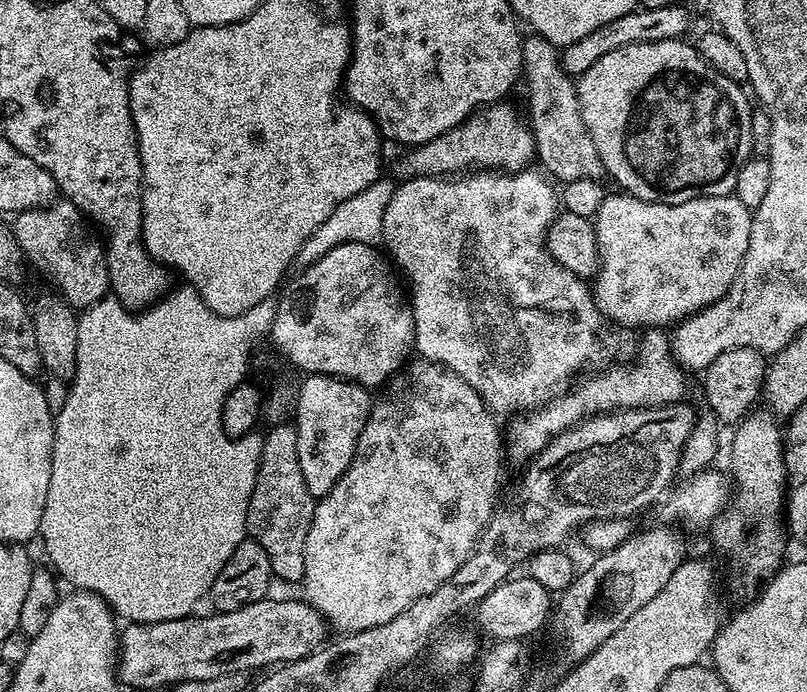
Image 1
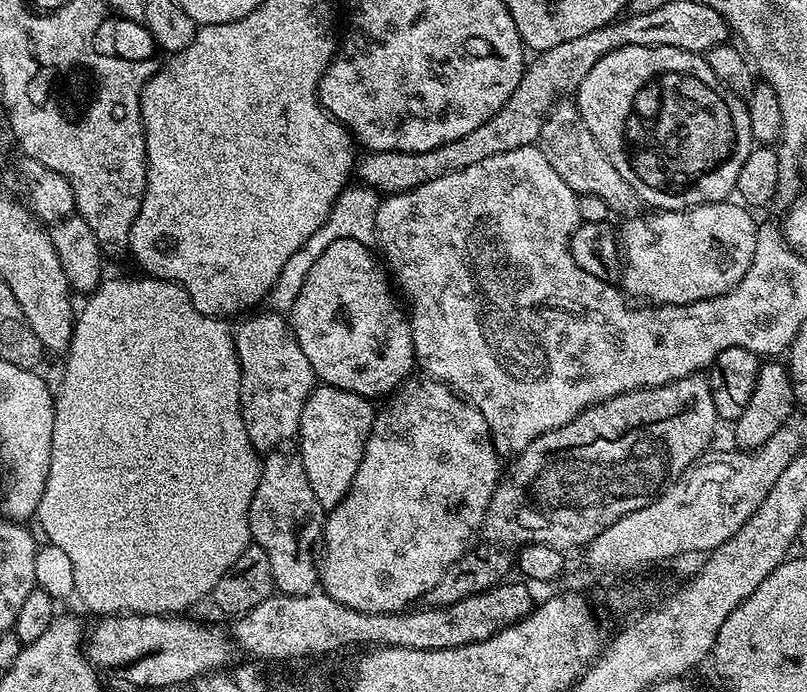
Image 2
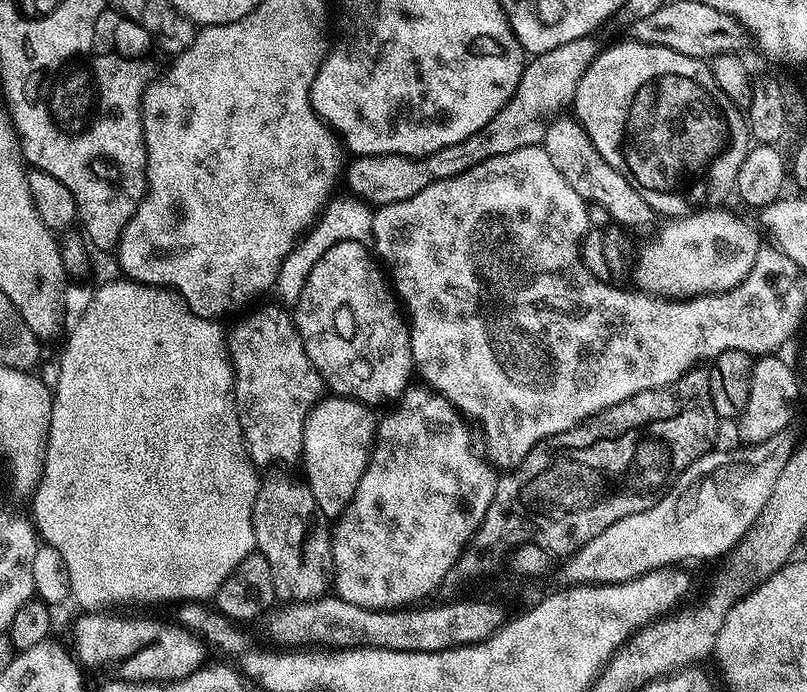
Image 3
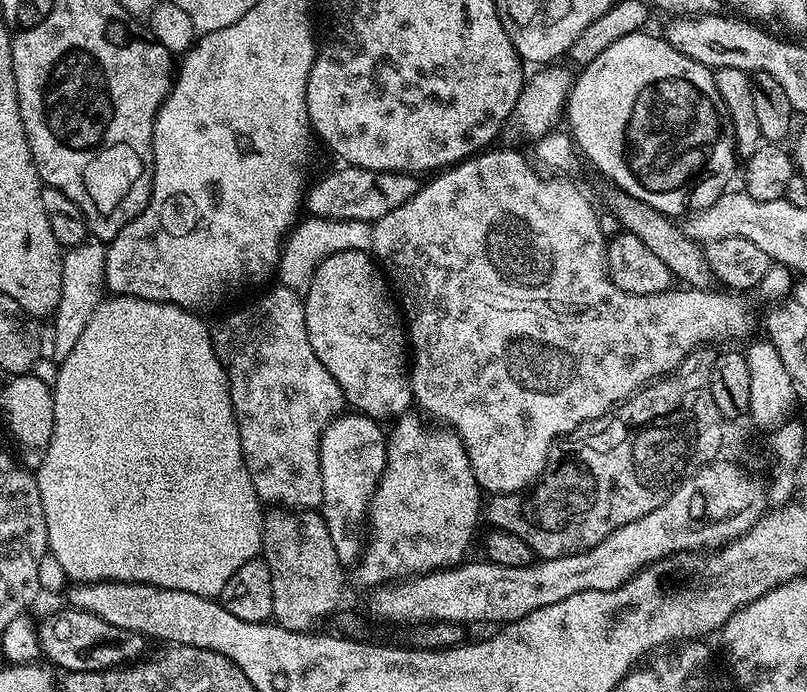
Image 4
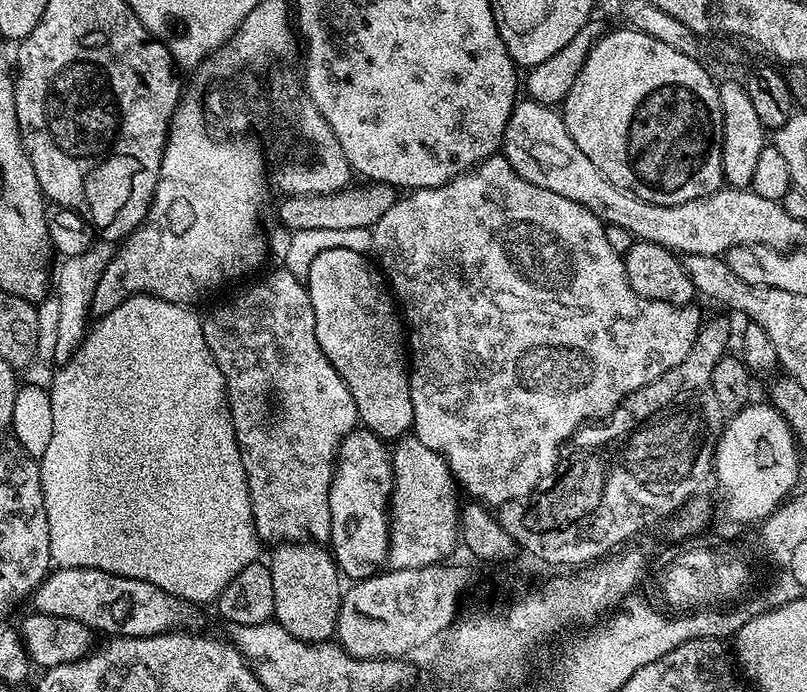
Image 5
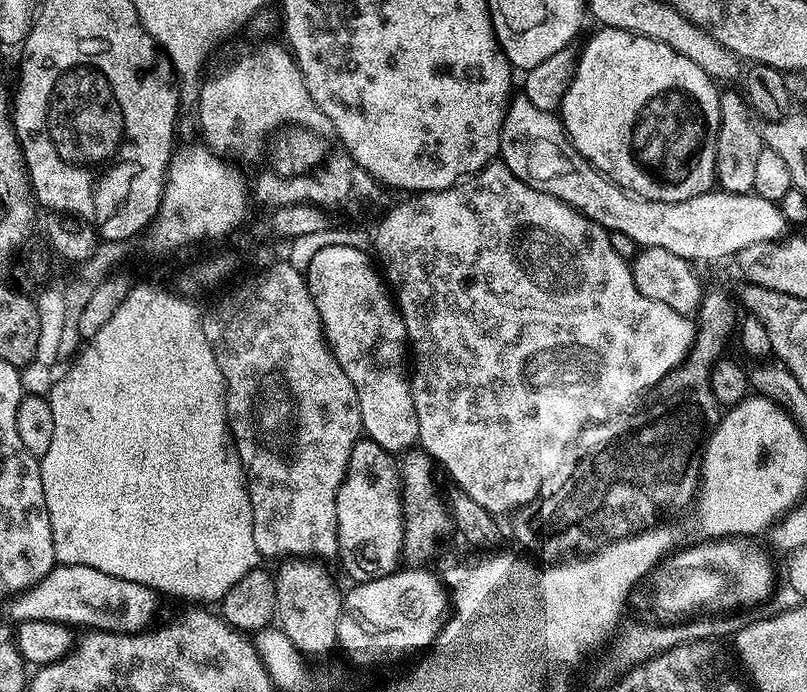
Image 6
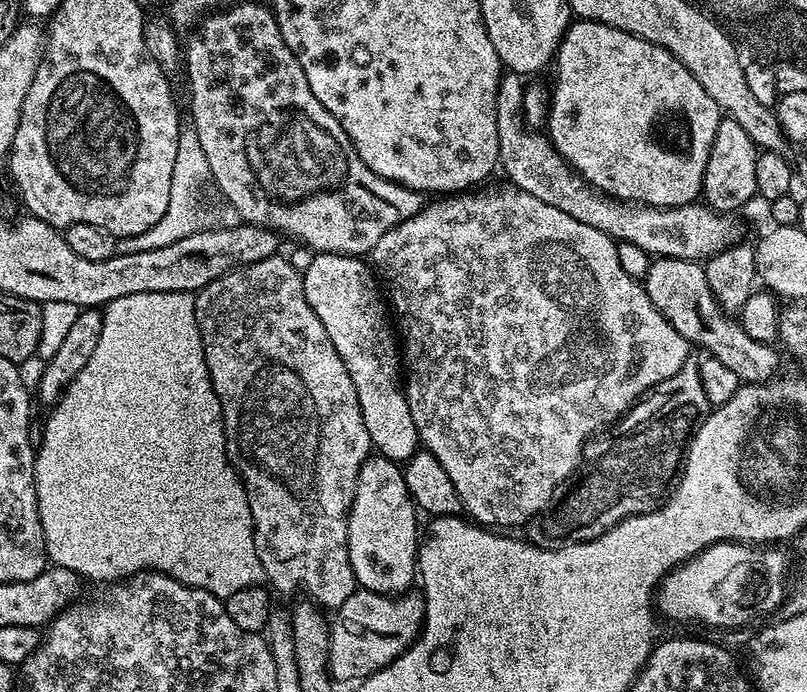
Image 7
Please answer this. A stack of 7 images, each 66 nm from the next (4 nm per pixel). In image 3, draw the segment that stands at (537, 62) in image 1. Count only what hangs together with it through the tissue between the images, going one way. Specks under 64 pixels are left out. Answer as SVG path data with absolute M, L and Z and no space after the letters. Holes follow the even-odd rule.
M557 118L546 130L546 138L543 147L546 154L550 154L550 162L558 166L558 174L574 186L574 190L588 204L602 206L602 210L608 211L612 224L621 224L624 228L633 228L636 232L648 232L658 221L658 213L626 182L623 172L614 170L598 150L594 150L594 142L590 142L590 136L581 126L580 121L575 118Z

